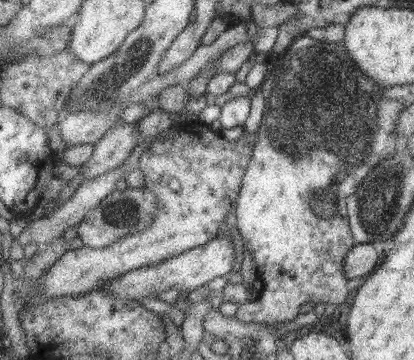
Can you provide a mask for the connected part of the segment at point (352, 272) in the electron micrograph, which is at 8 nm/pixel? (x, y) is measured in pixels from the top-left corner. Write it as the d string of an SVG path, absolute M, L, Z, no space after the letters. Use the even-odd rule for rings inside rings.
M365 243L356 245L346 254L343 270L348 279L371 274L379 264L380 245Z

